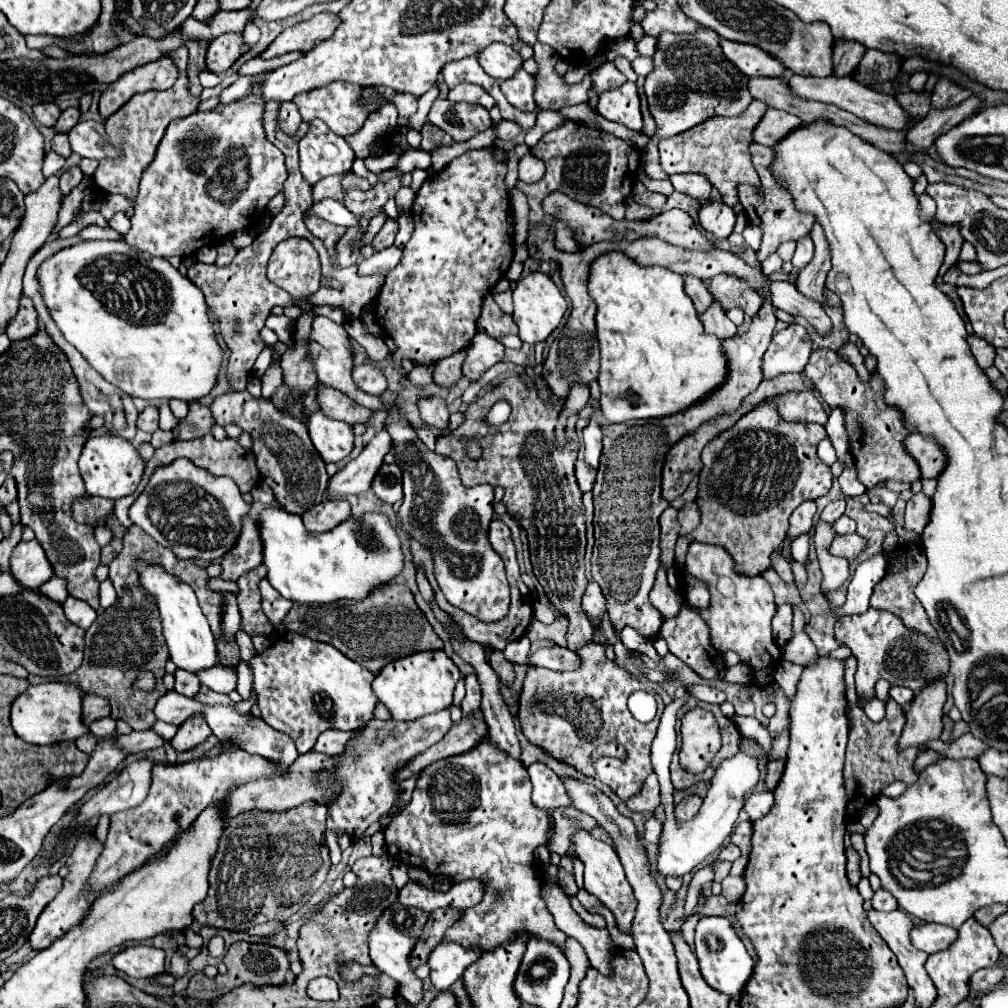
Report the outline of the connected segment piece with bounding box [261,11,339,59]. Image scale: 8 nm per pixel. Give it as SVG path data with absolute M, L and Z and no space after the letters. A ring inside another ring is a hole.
M319 13L311 17L305 23L299 23L291 29L285 29L269 47L267 51L261 53L263 59L271 59L289 51L309 51L315 47L315 43L321 43L323 39L331 39L335 35L339 25L339 15L337 13Z

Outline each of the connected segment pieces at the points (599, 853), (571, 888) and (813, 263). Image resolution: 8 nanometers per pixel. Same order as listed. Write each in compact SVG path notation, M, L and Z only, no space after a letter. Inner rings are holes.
M579 831L573 835L573 847L577 849L579 859L585 865L585 889L587 893L591 893L593 897L599 899L601 905L605 905L613 915L615 915L615 923L617 927L631 935L631 919L635 917L635 897L631 891L629 881L625 879L625 871L623 865L619 861L619 857L615 855L615 849L603 841L597 841L589 835L589 831Z
M559 870L558 879L561 887L568 896L577 896L578 887L572 873L567 873L564 870Z
M815 223L815 227L811 229L811 239L815 243L815 255L809 261L809 265L799 271L797 289L803 295L823 303L823 287L827 271L831 269L831 253L827 247L827 239L823 237L823 227L819 227L819 223Z

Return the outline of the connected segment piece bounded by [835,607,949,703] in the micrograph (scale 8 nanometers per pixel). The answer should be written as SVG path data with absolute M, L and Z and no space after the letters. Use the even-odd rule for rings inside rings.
M867 609L861 615L843 615L835 623L835 639L853 651L857 657L857 697L861 703L875 697L875 683L887 679L891 685L903 685L911 691L921 691L939 675L949 675L949 657L943 645L935 639L907 629L901 619L889 611Z

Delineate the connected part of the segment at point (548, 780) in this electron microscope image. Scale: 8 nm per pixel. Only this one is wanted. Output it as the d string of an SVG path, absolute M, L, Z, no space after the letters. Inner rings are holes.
M533 763L527 771L529 771L531 783L533 783L533 803L539 809L553 811L555 807L571 807L573 805L563 783L549 767L545 767L543 763Z

